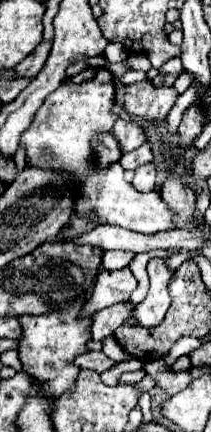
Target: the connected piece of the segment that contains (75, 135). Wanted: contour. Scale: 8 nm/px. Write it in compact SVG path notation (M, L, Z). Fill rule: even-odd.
M85 69L71 79L65 79L57 91L53 91L33 119L33 127L29 127L21 145L27 149L27 161L41 169L59 169L75 175L81 181L75 213L95 213L101 221L109 225L119 225L137 233L159 233L175 229L175 211L167 207L161 199L159 191L141 193L135 191L131 183L123 179L123 167L111 165L109 169L99 169L91 157L91 145L97 141L99 131L111 131L117 115L111 113L115 103L115 83L113 75L103 69Z

